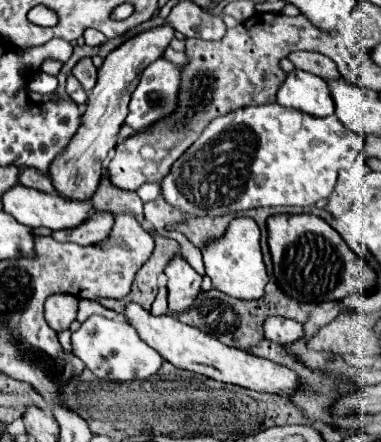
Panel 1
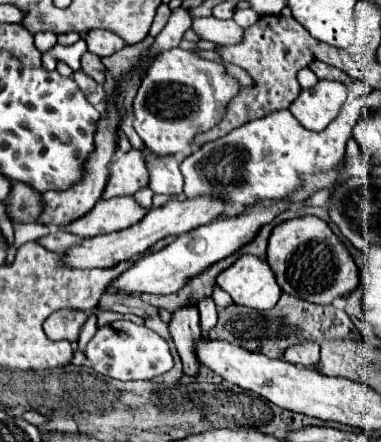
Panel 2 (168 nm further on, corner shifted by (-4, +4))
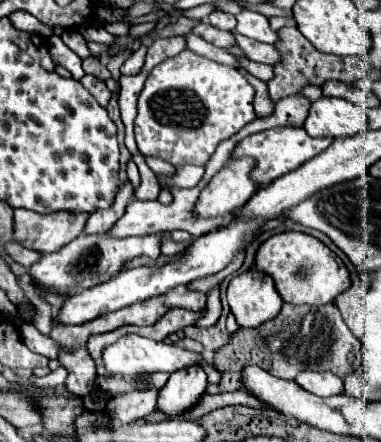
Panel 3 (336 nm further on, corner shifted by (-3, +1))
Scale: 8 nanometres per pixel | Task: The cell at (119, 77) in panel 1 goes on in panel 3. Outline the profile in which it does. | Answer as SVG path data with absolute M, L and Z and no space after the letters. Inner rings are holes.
M15 209L13 239L29 249L37 249L41 253L53 253L83 233L87 217L89 215L83 213L71 215L69 211L39 215L35 211Z

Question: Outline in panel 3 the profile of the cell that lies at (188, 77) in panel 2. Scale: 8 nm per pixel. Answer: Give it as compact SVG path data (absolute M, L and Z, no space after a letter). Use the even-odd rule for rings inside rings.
M185 49L175 57L165 59L155 65L145 81L143 91L137 101L137 117L135 117L135 141L143 155L159 157L171 165L205 165L213 155L219 141L237 133L243 125L255 119L253 111L253 87L247 83L237 69L215 63L211 59L199 57L193 51Z

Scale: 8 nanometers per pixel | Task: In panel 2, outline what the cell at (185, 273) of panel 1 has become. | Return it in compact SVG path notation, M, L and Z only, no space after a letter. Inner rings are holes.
M182 308L172 314L170 334L176 344L176 350L182 358L182 372L188 376L198 376L198 356L196 356L196 340L200 340L200 320L198 308Z

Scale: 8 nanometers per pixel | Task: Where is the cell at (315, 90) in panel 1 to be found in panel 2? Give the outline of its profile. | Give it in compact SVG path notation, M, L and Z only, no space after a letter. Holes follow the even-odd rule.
M320 80L314 88L300 92L300 96L290 106L290 112L304 128L320 132L340 114L346 96L348 90L344 84Z

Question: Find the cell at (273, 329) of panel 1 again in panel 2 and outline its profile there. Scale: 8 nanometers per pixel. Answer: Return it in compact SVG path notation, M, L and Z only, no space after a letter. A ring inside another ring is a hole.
M312 342L298 344L296 348L288 348L288 354L284 354L284 360L304 368L314 368L320 362L320 348L318 344L312 344Z

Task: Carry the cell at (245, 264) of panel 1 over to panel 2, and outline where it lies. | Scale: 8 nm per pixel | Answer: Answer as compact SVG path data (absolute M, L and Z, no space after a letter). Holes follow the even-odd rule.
M242 256L234 266L218 276L218 286L228 292L234 304L254 310L270 310L276 306L282 288L266 260L256 256Z

